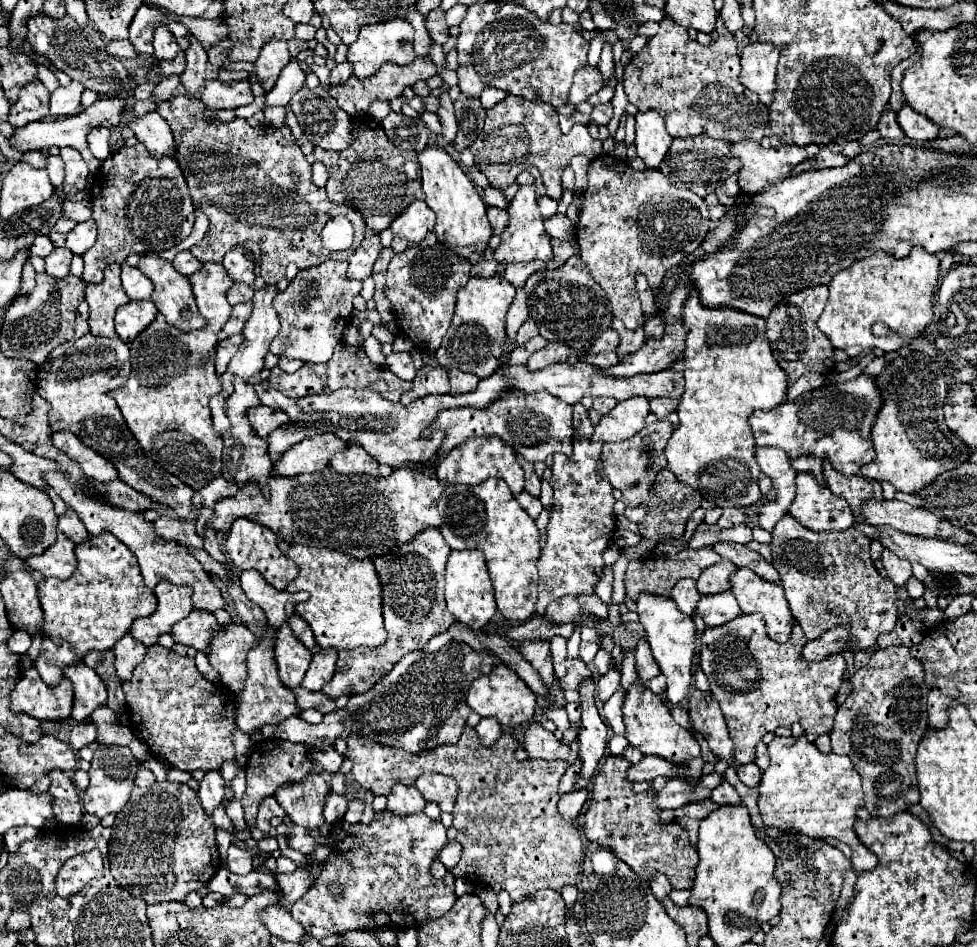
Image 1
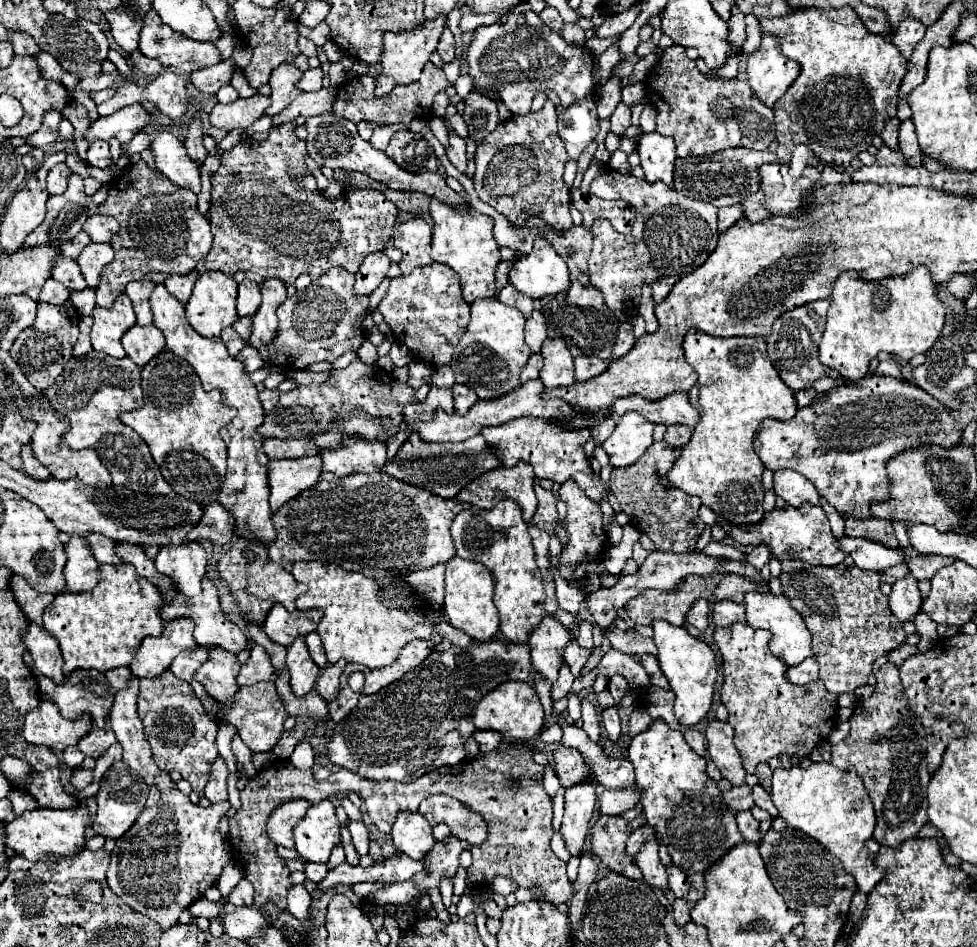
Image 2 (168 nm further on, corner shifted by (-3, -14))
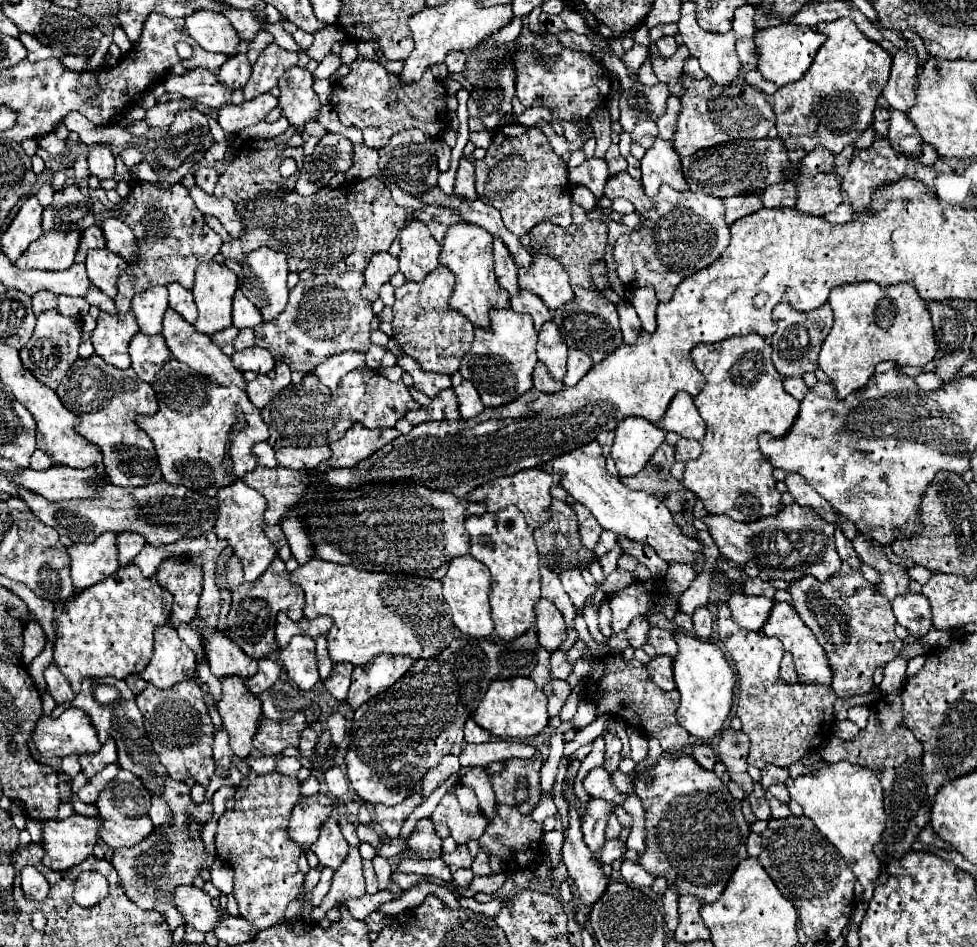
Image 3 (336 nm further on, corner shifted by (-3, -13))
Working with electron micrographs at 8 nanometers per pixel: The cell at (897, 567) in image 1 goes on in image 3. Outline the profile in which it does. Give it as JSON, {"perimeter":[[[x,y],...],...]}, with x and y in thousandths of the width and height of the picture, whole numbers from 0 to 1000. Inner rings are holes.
{"perimeter":[[[927,626],[913,635],[913,643],[919,660],[927,662],[938,675],[946,673],[954,664],[954,645],[952,637],[944,626]]]}

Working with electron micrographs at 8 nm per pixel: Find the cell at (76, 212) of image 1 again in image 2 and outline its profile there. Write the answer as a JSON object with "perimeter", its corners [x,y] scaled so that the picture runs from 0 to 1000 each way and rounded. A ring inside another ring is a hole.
{"perimeter":[[[96,226],[88,232],[84,243],[94,251],[94,256],[113,256],[115,247],[121,243],[121,234],[111,228]]]}

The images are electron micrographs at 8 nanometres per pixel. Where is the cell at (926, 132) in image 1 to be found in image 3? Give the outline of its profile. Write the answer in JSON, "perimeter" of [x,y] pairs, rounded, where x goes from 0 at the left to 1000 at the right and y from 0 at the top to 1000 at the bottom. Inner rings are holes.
{"perimeter":[[[911,113],[909,117],[911,117],[911,138],[909,138],[909,147],[911,147],[913,155],[923,162],[923,157],[921,157],[921,147],[923,147],[923,145],[929,145],[929,143],[938,143],[938,134],[933,132],[933,128],[929,126],[927,119],[917,117],[917,115],[913,115],[913,113]]]}

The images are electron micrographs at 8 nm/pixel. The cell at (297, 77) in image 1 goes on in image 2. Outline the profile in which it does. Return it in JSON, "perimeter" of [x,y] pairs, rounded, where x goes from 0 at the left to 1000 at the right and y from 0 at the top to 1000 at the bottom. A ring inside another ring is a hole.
{"perimeter":[[[317,72],[311,76],[311,80],[303,87],[303,93],[309,97],[323,97],[330,93],[330,74]]]}

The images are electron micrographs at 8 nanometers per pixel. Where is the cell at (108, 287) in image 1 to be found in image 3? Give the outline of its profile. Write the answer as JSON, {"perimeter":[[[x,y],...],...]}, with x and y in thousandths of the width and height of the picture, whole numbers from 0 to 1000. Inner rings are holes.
{"perimeter":[[[131,328],[129,333],[102,331],[100,343],[94,352],[94,364],[98,375],[102,375],[108,383],[121,390],[131,390],[133,388],[131,364],[141,350],[143,347],[135,328]]]}

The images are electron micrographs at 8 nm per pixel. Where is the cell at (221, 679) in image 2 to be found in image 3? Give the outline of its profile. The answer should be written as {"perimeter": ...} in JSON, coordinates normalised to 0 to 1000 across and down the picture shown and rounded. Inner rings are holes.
{"perimeter":[[[233,715],[227,719],[227,738],[225,738],[225,757],[227,766],[235,776],[235,789],[242,799],[252,801],[260,791],[258,778],[262,776],[268,759],[268,742],[260,736],[248,717]]]}

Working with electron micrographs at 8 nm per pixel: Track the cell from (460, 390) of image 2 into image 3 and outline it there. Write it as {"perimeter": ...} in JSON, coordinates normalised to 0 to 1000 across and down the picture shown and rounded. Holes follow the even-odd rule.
{"perimeter":[[[473,402],[469,409],[465,409],[465,415],[467,415],[469,426],[471,426],[473,442],[483,442],[495,434],[493,421],[481,402]]]}

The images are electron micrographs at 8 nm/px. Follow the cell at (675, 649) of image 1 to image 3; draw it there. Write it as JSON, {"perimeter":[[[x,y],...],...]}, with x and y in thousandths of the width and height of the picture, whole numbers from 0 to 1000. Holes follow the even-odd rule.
{"perimeter":[[[694,668],[692,679],[694,692],[690,694],[690,719],[692,728],[698,734],[692,759],[706,776],[716,780],[731,780],[739,772],[751,742],[751,725],[753,725],[751,709],[747,706],[735,681],[727,677],[716,677],[708,671]]]}

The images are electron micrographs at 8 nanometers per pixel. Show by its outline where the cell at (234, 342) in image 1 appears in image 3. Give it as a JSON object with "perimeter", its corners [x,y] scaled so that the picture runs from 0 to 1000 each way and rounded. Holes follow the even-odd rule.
{"perimeter":[[[258,366],[258,369],[252,369],[250,373],[240,373],[237,383],[248,394],[250,392],[260,392],[260,394],[272,396],[280,390],[280,379],[278,379],[276,371],[268,369],[268,366]]]}

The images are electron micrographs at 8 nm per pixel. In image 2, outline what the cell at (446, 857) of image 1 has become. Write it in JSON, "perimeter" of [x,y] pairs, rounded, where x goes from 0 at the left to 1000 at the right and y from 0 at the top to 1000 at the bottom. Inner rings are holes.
{"perimeter":[[[469,914],[469,921],[467,921],[467,925],[463,929],[465,929],[465,944],[467,946],[475,944],[475,940],[477,940],[477,917]]]}

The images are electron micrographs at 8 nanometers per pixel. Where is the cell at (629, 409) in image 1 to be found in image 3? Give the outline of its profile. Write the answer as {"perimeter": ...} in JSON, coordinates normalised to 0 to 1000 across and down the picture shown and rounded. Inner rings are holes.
{"perimeter":[[[643,440],[635,445],[624,478],[635,504],[647,504],[655,499],[680,464],[682,455],[667,449],[665,445],[659,445],[657,440]]]}

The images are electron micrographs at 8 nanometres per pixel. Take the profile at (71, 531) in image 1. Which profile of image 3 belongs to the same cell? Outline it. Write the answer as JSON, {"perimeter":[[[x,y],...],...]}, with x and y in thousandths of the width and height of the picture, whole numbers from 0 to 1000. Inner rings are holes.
{"perimeter":[[[123,563],[121,565],[121,588],[125,597],[131,597],[147,578],[147,567],[139,563]]]}

